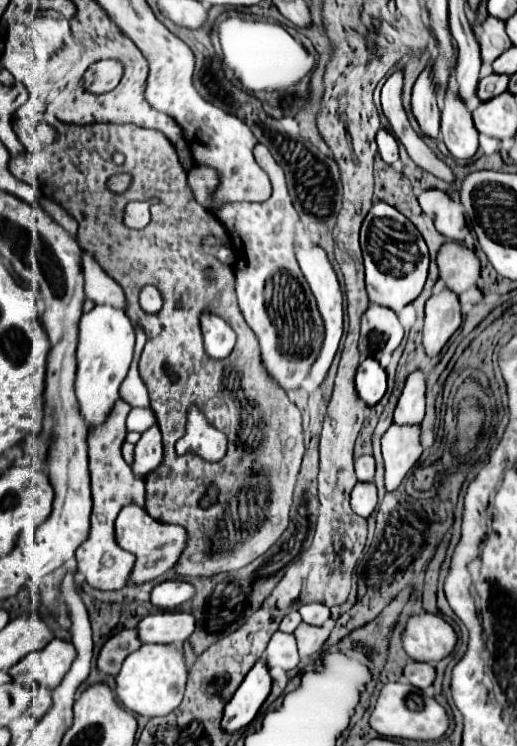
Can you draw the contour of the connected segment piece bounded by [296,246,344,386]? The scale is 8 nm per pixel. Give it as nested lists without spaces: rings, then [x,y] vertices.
[[[298,246],[298,248],[296,248],[296,258],[298,258],[298,264],[300,264],[300,268],[302,268],[302,274],[304,274],[308,286],[310,286],[314,298],[316,298],[318,312],[320,312],[320,316],[322,316],[322,320],[324,320],[324,330],[326,330],[326,332],[324,332],[322,348],[320,348],[320,352],[318,352],[318,358],[316,358],[316,362],[312,364],[310,374],[308,374],[308,378],[310,378],[316,386],[320,386],[320,384],[324,382],[326,374],[328,374],[328,368],[330,368],[330,364],[332,364],[332,360],[334,360],[334,354],[336,354],[336,350],[338,350],[338,342],[340,342],[340,338],[342,338],[342,314],[344,314],[344,312],[342,312],[342,292],[340,292],[340,284],[338,284],[336,272],[332,270],[332,266],[330,266],[330,262],[328,262],[328,258],[326,258],[326,252],[324,252],[322,248],[304,250],[304,248]]]

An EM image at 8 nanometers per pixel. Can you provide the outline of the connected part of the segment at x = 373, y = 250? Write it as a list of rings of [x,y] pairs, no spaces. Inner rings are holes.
[[[376,202],[364,218],[360,244],[366,266],[366,290],[374,304],[398,312],[418,298],[428,276],[428,248],[416,226],[404,214],[386,202]]]

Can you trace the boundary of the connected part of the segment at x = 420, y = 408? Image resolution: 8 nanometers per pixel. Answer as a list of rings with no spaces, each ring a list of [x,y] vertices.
[[[412,372],[394,410],[394,424],[412,426],[424,418],[424,374]]]

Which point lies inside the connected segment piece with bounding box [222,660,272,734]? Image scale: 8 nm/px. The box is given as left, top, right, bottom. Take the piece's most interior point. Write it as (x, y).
(240, 711)

